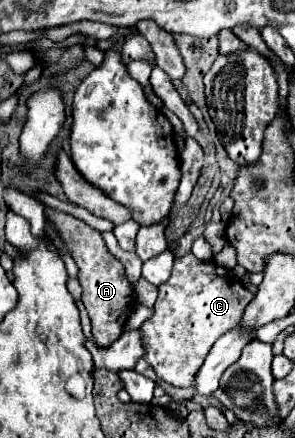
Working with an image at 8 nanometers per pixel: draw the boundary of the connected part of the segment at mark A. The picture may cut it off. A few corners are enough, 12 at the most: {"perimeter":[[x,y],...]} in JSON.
{"perimeter":[[46,208],[78,266],[92,336],[108,348],[134,312],[124,266],[84,220]]}

